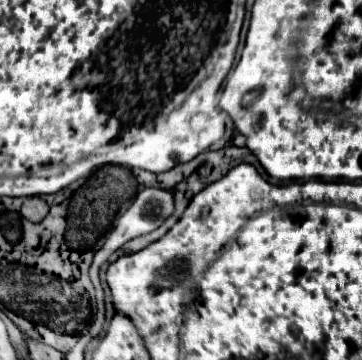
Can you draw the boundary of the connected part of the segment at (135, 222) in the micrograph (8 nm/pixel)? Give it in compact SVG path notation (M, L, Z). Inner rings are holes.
M144 188L138 192L138 196L134 198L134 202L130 204L130 208L116 220L106 244L96 252L92 268L90 268L90 278L94 282L94 286L102 286L100 284L100 266L110 258L110 254L114 254L120 246L124 246L128 240L148 234L152 230L156 230L158 226L162 226L162 222L174 212L174 194L170 190L162 190L162 188Z

